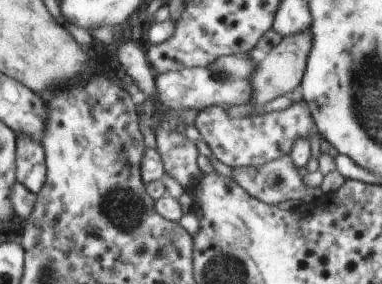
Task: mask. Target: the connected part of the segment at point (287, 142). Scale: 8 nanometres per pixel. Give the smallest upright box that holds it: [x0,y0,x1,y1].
[194,102,315,169]

